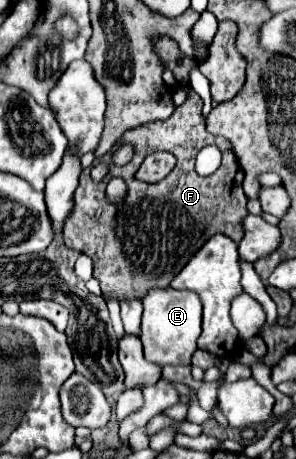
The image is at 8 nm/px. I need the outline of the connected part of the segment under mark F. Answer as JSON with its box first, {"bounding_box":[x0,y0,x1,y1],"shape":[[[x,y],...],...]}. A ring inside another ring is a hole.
{"bounding_box":[63,38,249,302],"shape":[[[169,38],[159,40],[155,50],[161,60],[167,62],[167,68],[173,70],[179,84],[185,84],[189,98],[167,120],[147,122],[123,136],[121,144],[133,144],[135,150],[135,156],[129,164],[113,166],[111,152],[103,156],[103,162],[111,166],[111,176],[125,178],[129,186],[127,198],[121,204],[111,204],[105,196],[107,180],[95,184],[87,168],[83,170],[79,188],[75,190],[75,206],[63,226],[65,244],[93,258],[93,276],[99,278],[103,296],[115,296],[119,302],[143,298],[151,288],[167,288],[183,264],[187,264],[187,260],[215,234],[227,234],[231,240],[241,242],[243,218],[249,214],[247,196],[241,188],[243,168],[233,154],[233,146],[227,138],[213,136],[205,130],[205,118],[201,112],[203,100],[189,86],[187,74],[193,66],[197,66],[195,58],[187,56],[179,64],[177,44]],[[209,144],[219,146],[223,152],[223,164],[215,174],[203,178],[195,172],[195,156]],[[157,150],[165,150],[177,156],[177,166],[165,180],[155,182],[155,188],[147,188],[147,182],[137,180],[135,172],[139,170],[143,158]]]}

